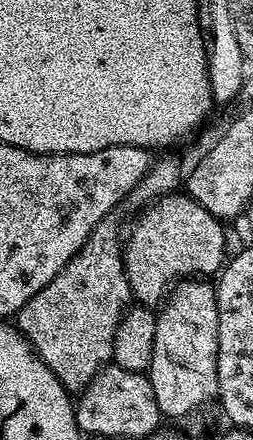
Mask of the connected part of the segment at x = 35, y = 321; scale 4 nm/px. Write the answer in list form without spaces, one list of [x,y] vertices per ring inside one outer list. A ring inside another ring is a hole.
[[[176,156],[155,158],[148,173],[144,173],[142,180],[117,208],[105,215],[92,233],[88,233],[88,241],[80,245],[72,261],[68,261],[68,265],[64,265],[64,269],[60,269],[60,273],[56,273],[56,277],[52,277],[52,281],[40,289],[40,293],[36,293],[36,297],[29,299],[18,310],[18,330],[44,361],[44,365],[56,373],[67,391],[82,392],[92,377],[96,377],[96,373],[113,360],[112,345],[116,329],[132,303],[130,282],[122,260],[124,235],[118,232],[122,227],[122,215],[133,216],[160,197],[175,194],[183,183],[184,169],[182,171]]]

